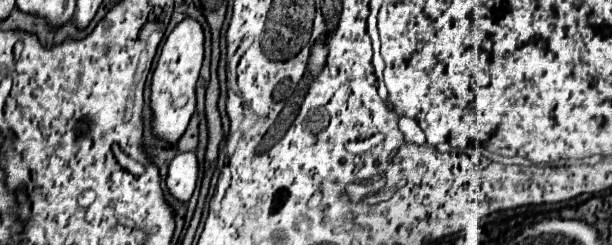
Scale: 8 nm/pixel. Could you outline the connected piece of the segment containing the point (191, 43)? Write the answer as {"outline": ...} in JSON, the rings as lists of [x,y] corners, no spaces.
{"outline":[[[186,18],[182,20],[172,34],[166,38],[158,64],[152,74],[152,84],[150,84],[150,112],[152,112],[152,134],[158,140],[164,140],[172,146],[178,144],[182,138],[194,110],[196,110],[196,94],[194,86],[198,80],[198,72],[202,66],[204,58],[204,32],[202,26]]]}

